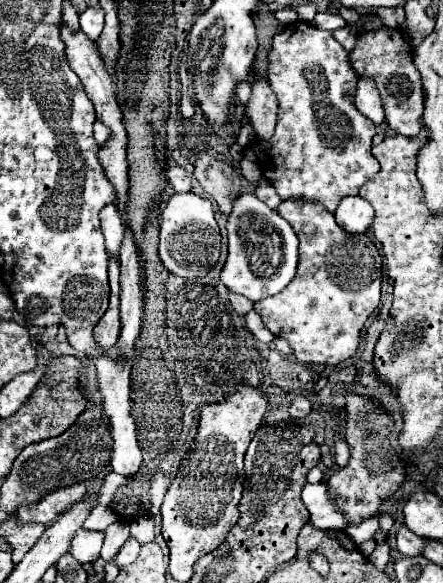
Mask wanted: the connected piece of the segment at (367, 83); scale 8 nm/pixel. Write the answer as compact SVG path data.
M361 78L357 82L357 94L355 94L355 106L357 110L373 120L377 126L383 124L385 114L383 114L383 104L379 98L379 92L375 88L375 82L371 78Z

